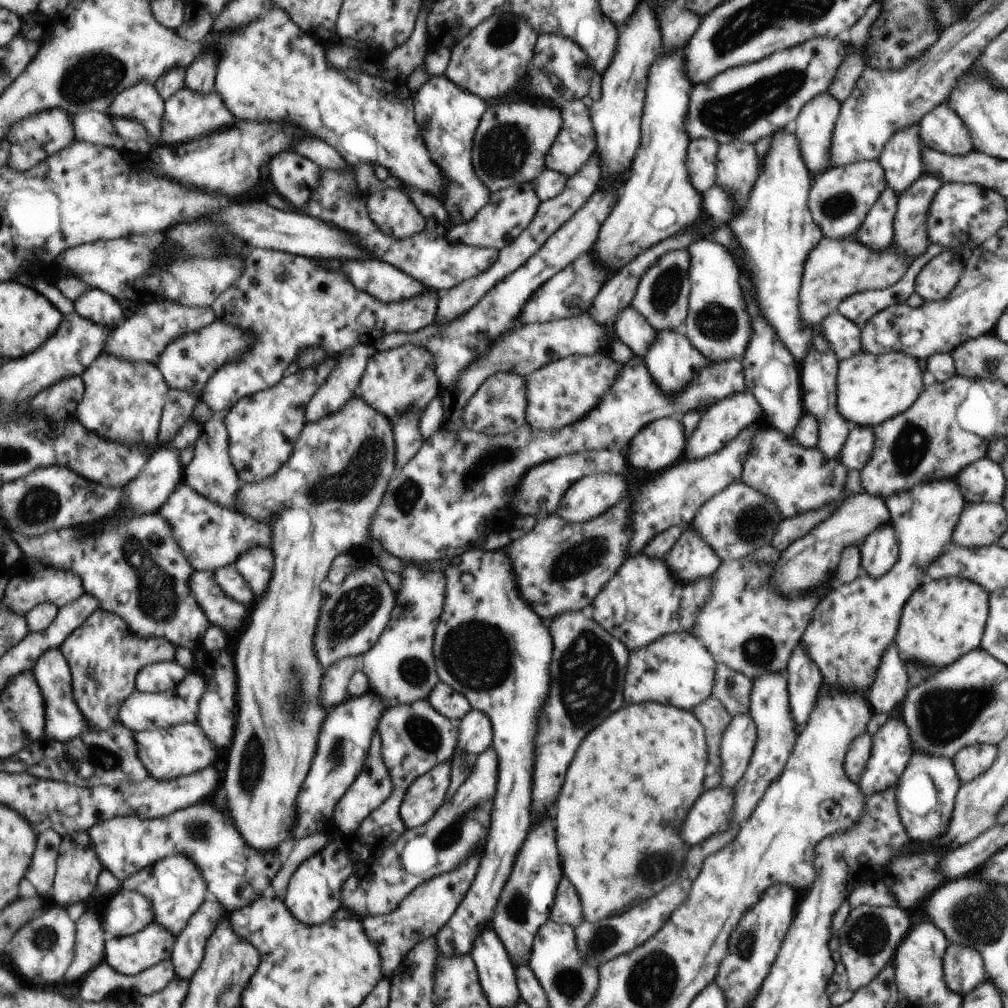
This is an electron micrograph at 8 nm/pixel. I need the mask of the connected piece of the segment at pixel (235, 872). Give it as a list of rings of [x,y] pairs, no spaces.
[[[208,801],[196,803],[157,819],[144,819],[132,815],[126,818],[112,818],[90,830],[90,838],[97,855],[104,865],[122,884],[123,881],[149,867],[157,860],[171,854],[188,855],[198,864],[208,884],[209,898],[228,908],[238,910],[252,904],[278,874],[282,862],[280,853],[262,854],[250,848],[238,830],[232,826],[230,818],[214,810]]]

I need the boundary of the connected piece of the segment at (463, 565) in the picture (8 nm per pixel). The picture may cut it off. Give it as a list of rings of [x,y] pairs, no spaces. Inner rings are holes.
[[[502,550],[494,552],[464,552],[460,556],[460,562],[449,560],[443,573],[445,574],[445,599],[443,600],[442,614],[439,616],[433,642],[433,653],[437,664],[439,680],[451,686],[456,692],[466,697],[466,700],[476,709],[486,714],[494,728],[494,750],[498,754],[498,792],[494,798],[494,810],[492,810],[492,824],[488,842],[484,848],[484,858],[478,868],[470,890],[462,904],[458,906],[458,912],[448,920],[444,928],[438,932],[438,948],[444,952],[444,956],[464,956],[472,950],[474,940],[478,938],[478,932],[488,928],[490,918],[494,916],[494,908],[500,900],[500,892],[512,872],[516,854],[520,852],[532,818],[530,818],[530,794],[532,794],[532,768],[534,768],[534,736],[538,730],[538,712],[548,696],[550,688],[550,676],[548,676],[548,664],[552,660],[552,640],[542,624],[542,620],[536,616],[536,612],[526,604],[526,600],[520,596],[516,578],[512,574],[512,566],[508,556]]]

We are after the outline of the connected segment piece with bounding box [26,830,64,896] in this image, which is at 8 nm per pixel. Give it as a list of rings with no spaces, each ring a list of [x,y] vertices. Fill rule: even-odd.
[[[46,830],[38,836],[38,852],[34,852],[34,864],[30,864],[30,872],[26,878],[32,882],[38,895],[49,894],[57,871],[57,856],[61,849],[60,836],[54,830]]]

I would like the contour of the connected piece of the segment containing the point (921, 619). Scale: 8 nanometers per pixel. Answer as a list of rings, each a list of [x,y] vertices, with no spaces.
[[[958,577],[928,582],[918,588],[906,602],[894,644],[902,656],[918,660],[914,664],[922,668],[942,670],[966,652],[972,652],[980,646],[989,612],[988,600],[989,592],[980,588],[979,584],[960,580]]]

